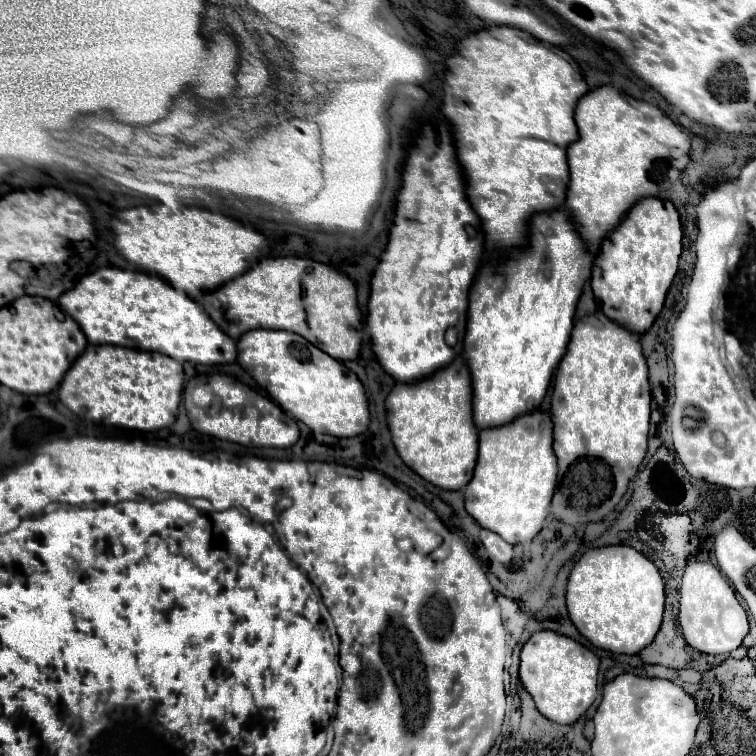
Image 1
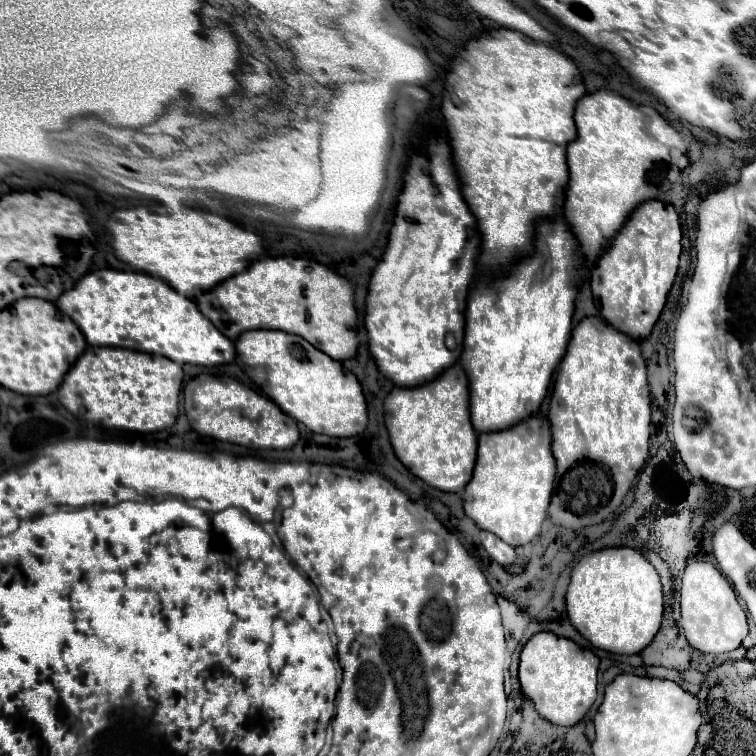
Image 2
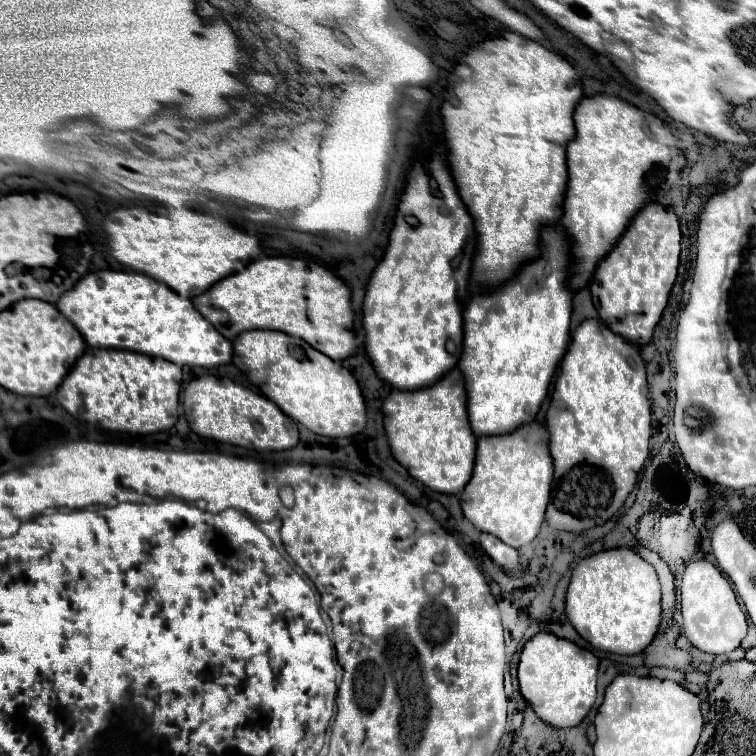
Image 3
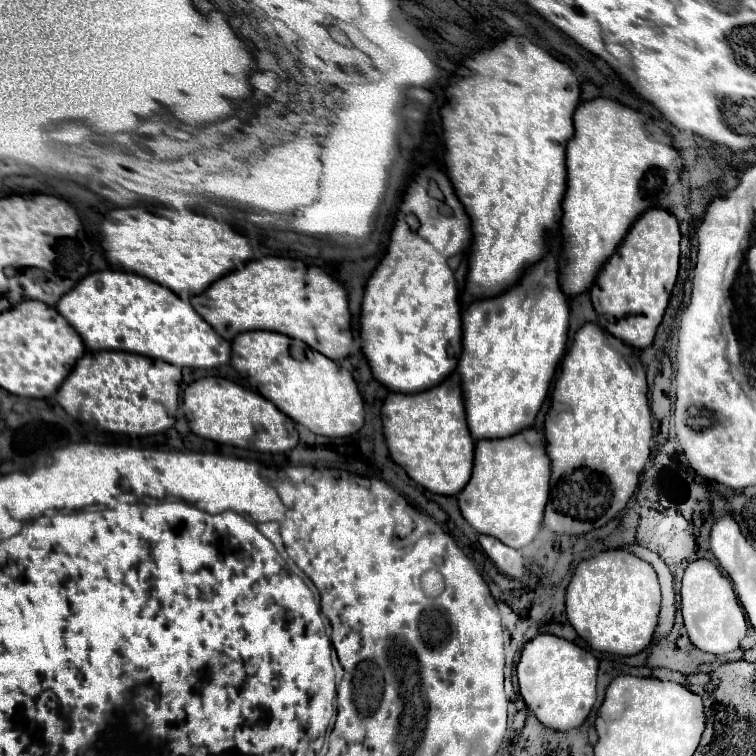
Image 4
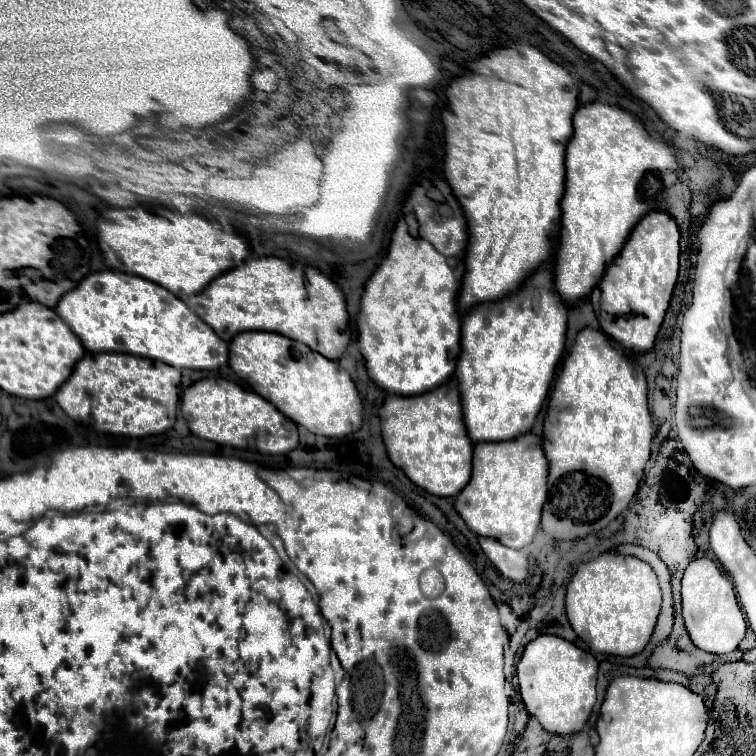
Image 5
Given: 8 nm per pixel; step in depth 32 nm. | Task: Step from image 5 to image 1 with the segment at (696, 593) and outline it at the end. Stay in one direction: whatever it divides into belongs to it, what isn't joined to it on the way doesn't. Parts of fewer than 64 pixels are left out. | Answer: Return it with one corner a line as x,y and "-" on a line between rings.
690,562
686,566
680,586
678,624
686,644
704,654
728,654
736,650
748,634
746,610
740,606
734,590
720,570
710,562

